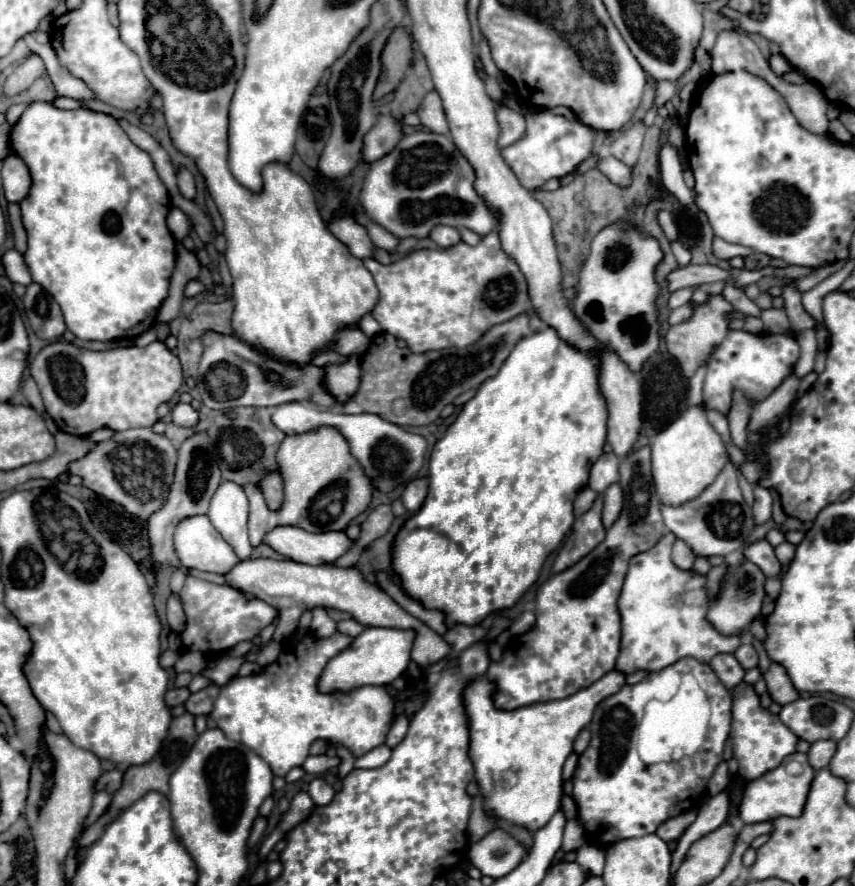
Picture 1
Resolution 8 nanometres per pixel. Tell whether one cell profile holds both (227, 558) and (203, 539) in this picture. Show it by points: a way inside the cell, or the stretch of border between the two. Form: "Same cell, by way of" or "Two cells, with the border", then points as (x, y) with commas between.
Same cell, by way of (215, 550)

